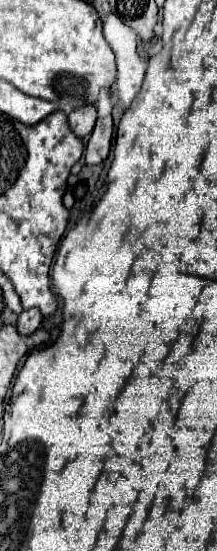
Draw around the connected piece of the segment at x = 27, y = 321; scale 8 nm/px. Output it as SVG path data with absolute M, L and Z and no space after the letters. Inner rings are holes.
M28 309L28 311L22 311L22 313L18 315L18 325L16 325L16 329L18 329L18 333L22 333L22 335L32 335L32 333L38 329L40 323L42 323L40 311L38 311L38 309Z

